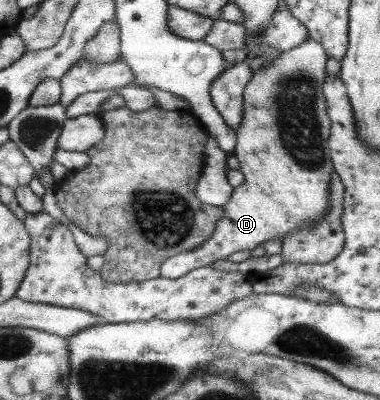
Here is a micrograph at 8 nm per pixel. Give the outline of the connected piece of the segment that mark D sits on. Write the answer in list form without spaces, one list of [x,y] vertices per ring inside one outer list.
[[[308,39],[304,44],[299,44],[296,48],[289,51],[282,51],[277,59],[272,61],[263,69],[258,69],[252,80],[246,86],[244,91],[245,107],[244,107],[244,120],[241,127],[237,130],[237,147],[235,148],[234,155],[239,160],[239,169],[245,174],[244,184],[236,188],[232,192],[232,199],[230,203],[226,204],[226,219],[223,219],[218,223],[214,235],[209,238],[202,246],[194,249],[194,251],[180,253],[180,255],[172,256],[170,259],[164,261],[162,265],[161,276],[164,278],[170,278],[172,280],[181,279],[183,276],[189,274],[190,271],[197,271],[198,268],[211,266],[217,261],[228,259],[230,256],[236,254],[236,252],[242,250],[253,251],[258,248],[260,244],[269,240],[279,241],[284,240],[290,236],[292,232],[296,230],[302,230],[302,228],[314,228],[318,222],[326,220],[328,212],[330,212],[330,198],[332,198],[332,186],[331,180],[335,173],[335,166],[333,165],[333,159],[329,149],[329,138],[331,137],[331,118],[329,117],[329,109],[327,104],[327,98],[325,95],[325,80],[328,75],[329,53],[325,51],[324,45],[314,39]]]

